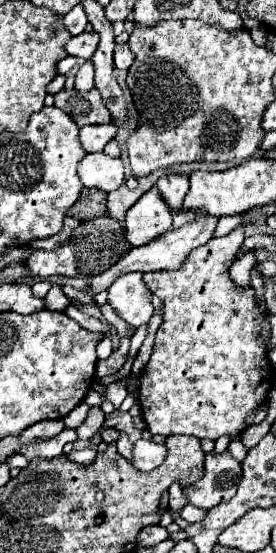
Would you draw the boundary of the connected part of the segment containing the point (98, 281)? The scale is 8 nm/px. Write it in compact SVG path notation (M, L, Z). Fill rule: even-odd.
M195 209L195 215L197 219L191 221L191 223L185 223L183 227L175 229L175 231L167 231L163 233L161 237L153 239L151 243L147 245L141 245L141 247L133 247L125 257L121 257L121 261L117 261L117 265L113 265L109 271L93 277L91 281L91 291L93 293L99 293L99 291L105 291L111 287L111 283L123 275L123 273L129 273L129 271L141 271L141 273L147 273L147 271L159 271L159 269L177 269L181 265L181 261L185 261L185 257L199 245L205 245L211 237L213 237L213 229L217 225L217 219L213 215L205 215L201 213L201 209Z

